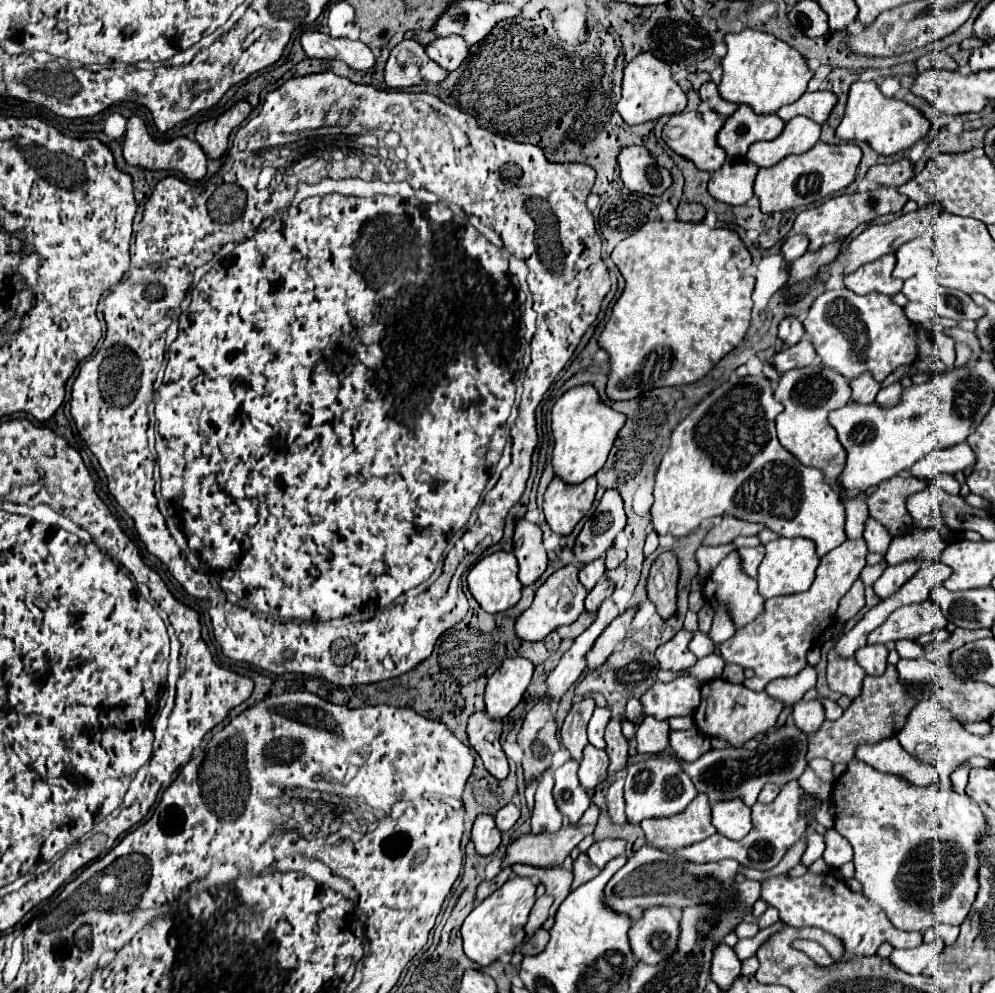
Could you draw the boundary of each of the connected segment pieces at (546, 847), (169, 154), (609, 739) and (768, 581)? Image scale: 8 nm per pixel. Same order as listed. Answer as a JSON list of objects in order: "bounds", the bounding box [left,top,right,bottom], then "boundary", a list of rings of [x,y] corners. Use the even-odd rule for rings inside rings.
[{"bounds":[503,805,601,867],"boundary":[[[591,805],[585,815],[575,825],[561,827],[555,835],[521,835],[507,847],[507,855],[503,859],[503,867],[525,863],[533,867],[553,867],[561,865],[563,859],[571,853],[577,843],[591,835],[595,829],[601,809]]]},{"bounds":[123,115,207,181],"boundary":[[[133,115],[127,121],[127,131],[125,131],[125,141],[123,141],[123,157],[129,165],[139,165],[143,169],[173,169],[173,171],[181,171],[187,179],[199,181],[205,177],[205,163],[207,163],[207,155],[203,153],[201,145],[197,141],[191,141],[187,137],[177,137],[165,143],[155,141],[149,133],[145,123],[141,121],[141,117]]]},{"bounds":[605,717,627,773],"boundary":[[[613,717],[609,719],[607,727],[605,727],[605,753],[609,755],[609,773],[615,773],[619,769],[625,769],[625,761],[627,761],[627,739],[621,733],[621,725],[619,719]]]},{"bounds":[757,537,819,599],"boundary":[[[779,537],[771,543],[765,545],[767,553],[765,559],[759,565],[757,573],[757,583],[759,583],[759,593],[763,599],[779,597],[779,595],[791,595],[791,593],[801,593],[807,591],[815,579],[815,569],[819,565],[815,547],[811,539],[789,539],[789,537]]]}]

